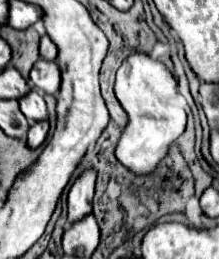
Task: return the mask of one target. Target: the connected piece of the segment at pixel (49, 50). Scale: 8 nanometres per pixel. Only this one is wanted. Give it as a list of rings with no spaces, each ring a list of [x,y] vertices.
[[[44,35],[44,37],[40,39],[40,57],[42,57],[42,59],[48,59],[48,61],[54,61],[56,55],[58,55],[58,49],[56,49],[54,41],[50,41],[50,37]]]

